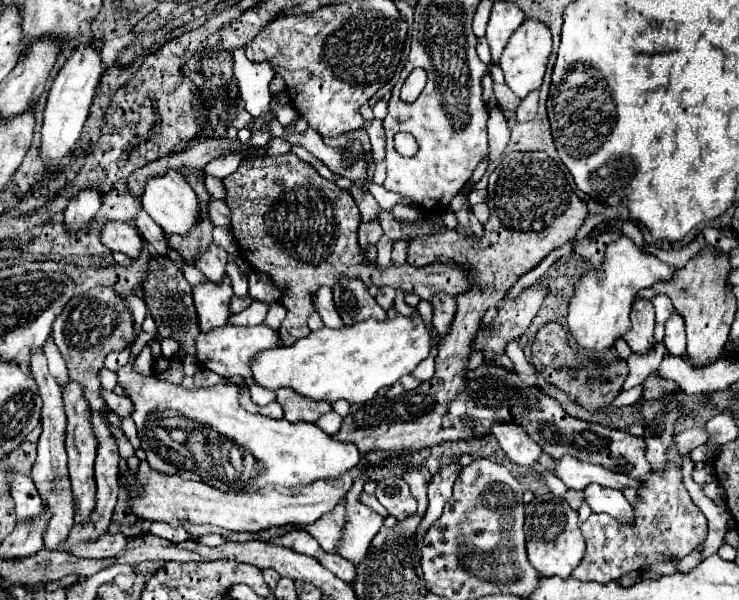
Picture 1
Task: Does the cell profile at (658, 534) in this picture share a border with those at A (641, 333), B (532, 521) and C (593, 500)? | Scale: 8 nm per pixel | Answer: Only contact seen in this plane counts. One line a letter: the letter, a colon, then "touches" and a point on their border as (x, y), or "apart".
A: apart
B: touches (584, 549)
C: touches (618, 519)

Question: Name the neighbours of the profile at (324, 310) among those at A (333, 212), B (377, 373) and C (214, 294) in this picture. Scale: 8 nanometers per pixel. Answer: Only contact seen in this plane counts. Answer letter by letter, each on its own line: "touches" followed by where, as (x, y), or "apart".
A: touches (316, 293)
B: touches (333, 328)
C: apart

